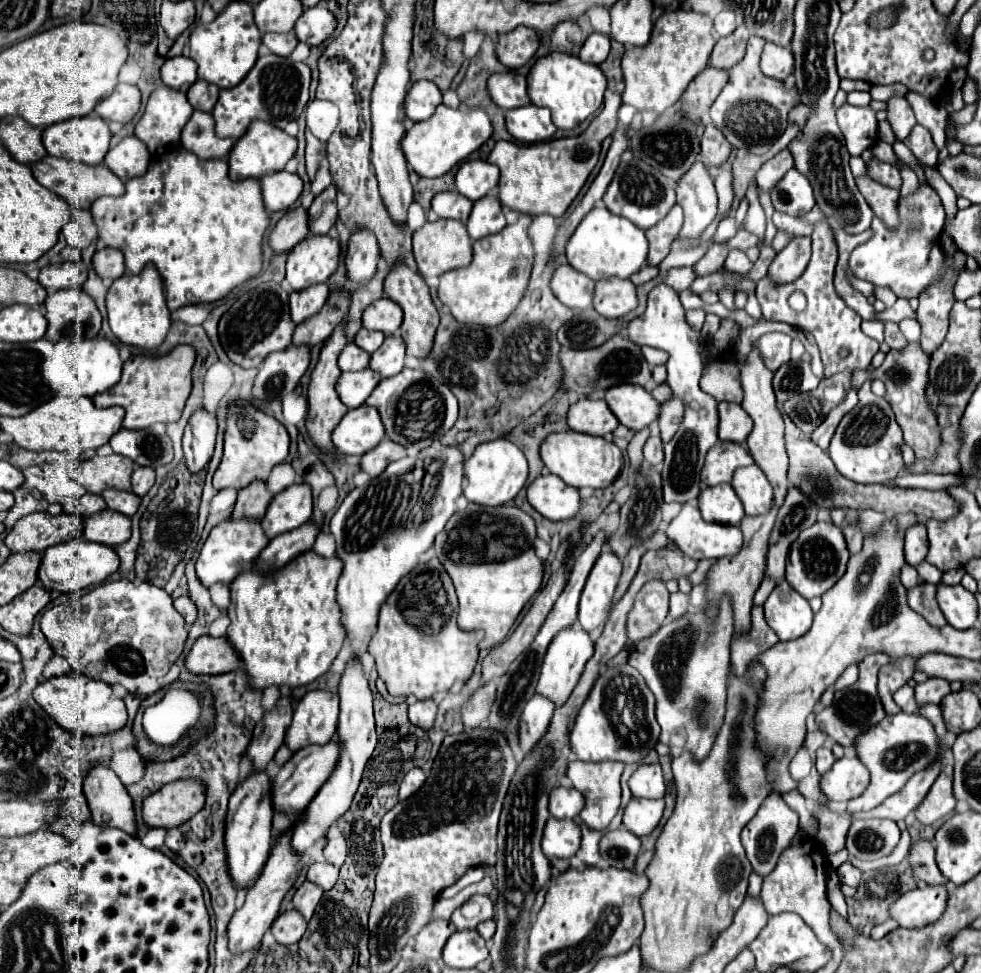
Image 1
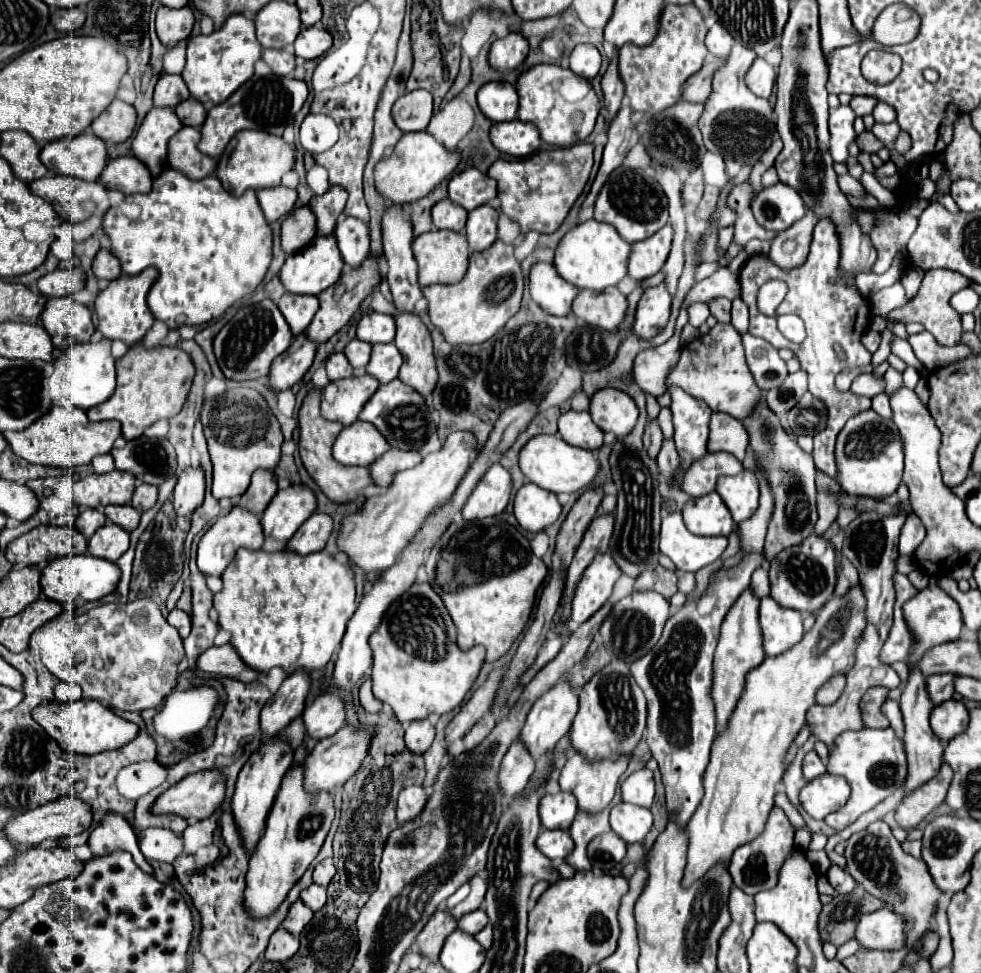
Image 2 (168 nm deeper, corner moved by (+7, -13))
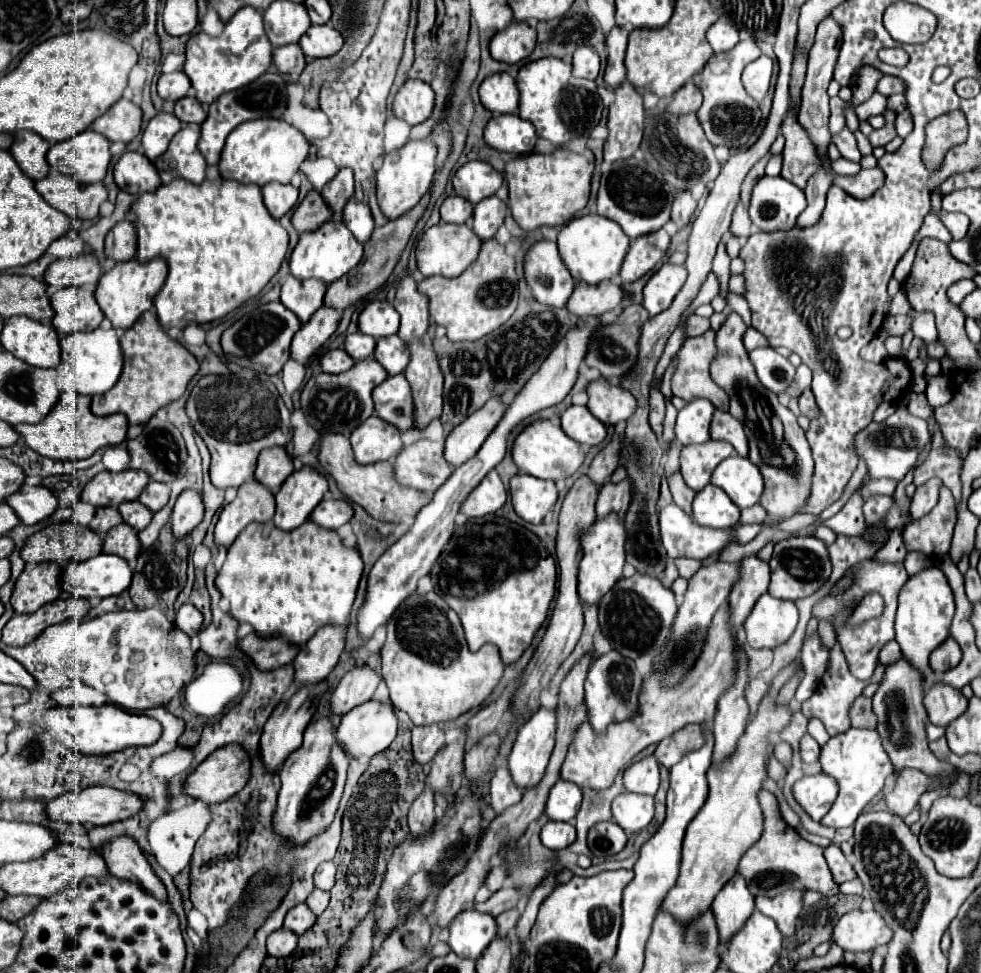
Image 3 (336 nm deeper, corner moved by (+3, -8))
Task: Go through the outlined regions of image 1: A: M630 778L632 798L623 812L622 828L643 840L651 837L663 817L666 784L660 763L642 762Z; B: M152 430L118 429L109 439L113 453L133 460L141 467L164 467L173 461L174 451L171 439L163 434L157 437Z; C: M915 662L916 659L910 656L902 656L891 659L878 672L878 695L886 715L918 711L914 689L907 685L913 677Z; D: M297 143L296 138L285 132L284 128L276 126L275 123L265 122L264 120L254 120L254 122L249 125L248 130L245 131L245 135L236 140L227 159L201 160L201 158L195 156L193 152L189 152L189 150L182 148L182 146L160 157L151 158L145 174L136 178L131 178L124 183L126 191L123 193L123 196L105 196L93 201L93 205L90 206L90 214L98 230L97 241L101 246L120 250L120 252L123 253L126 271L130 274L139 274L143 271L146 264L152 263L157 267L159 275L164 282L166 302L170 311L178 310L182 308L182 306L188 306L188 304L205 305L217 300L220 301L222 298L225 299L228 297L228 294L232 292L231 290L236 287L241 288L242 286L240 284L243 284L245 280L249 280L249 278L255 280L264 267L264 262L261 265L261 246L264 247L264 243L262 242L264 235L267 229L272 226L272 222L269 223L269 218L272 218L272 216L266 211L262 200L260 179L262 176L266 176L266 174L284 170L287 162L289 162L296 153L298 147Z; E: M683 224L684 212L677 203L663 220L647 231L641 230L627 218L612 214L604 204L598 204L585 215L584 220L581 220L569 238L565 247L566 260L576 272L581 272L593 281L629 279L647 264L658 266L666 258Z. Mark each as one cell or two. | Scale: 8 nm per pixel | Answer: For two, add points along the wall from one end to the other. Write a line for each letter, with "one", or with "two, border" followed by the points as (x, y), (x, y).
A: two, border (632, 797), (648, 798), (663, 799)
B: one
C: two, border (906, 684), (893, 695), (893, 700), (901, 710)
D: two, border (227, 159), (227, 174), (230, 179), (238, 180), (245, 177), (259, 179)
E: two, border (645, 231), (644, 236), (648, 243), (646, 253), (646, 261), (648, 263)

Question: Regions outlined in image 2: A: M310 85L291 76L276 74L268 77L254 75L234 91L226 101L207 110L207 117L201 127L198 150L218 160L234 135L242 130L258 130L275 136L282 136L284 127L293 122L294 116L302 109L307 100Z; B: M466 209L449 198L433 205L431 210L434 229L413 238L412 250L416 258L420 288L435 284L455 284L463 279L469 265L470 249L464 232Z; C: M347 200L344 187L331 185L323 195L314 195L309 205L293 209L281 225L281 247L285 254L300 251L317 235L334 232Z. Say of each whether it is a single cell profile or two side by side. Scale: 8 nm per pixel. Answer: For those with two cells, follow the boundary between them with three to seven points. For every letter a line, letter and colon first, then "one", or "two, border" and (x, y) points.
A: one
B: two, border (434, 229), (449, 229), (463, 231)
C: two, border (309, 205), (316, 219), (317, 234)

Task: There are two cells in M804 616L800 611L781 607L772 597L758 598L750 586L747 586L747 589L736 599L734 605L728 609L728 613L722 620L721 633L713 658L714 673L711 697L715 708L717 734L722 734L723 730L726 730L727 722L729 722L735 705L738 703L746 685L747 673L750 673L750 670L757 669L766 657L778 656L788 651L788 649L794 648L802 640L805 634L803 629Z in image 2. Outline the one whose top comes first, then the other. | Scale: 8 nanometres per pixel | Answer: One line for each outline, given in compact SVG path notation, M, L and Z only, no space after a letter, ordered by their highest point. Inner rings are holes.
M747 589L740 594L734 605L728 609L721 625L721 633L713 658L713 685L711 697L713 698L717 721L717 734L726 730L735 705L738 703L746 685L747 673L757 669L767 657L762 649L762 630L758 621L761 598L758 598L753 589Z
M772 597L760 600L758 621L762 630L762 649L767 657L778 656L802 640L803 613L781 607Z

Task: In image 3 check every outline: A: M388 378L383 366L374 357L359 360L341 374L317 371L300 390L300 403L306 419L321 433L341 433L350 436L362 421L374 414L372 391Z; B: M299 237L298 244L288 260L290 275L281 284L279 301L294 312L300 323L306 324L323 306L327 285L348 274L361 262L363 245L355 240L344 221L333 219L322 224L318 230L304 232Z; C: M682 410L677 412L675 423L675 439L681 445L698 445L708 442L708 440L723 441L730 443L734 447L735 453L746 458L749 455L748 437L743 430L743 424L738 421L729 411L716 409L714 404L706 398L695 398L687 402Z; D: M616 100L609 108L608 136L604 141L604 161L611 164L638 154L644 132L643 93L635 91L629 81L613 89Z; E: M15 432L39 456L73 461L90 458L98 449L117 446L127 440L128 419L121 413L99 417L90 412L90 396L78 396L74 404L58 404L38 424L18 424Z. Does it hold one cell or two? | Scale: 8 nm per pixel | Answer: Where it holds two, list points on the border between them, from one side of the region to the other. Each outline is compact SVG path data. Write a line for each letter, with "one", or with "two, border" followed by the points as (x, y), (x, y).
A: one
B: two, border (290, 275), (299, 279), (315, 278), (327, 284)
C: two, border (717, 409), (712, 414), (709, 423), (708, 433), (711, 438)
D: one
E: one

